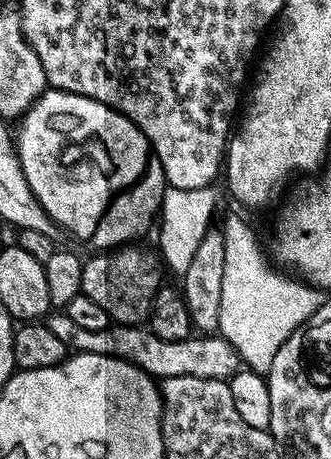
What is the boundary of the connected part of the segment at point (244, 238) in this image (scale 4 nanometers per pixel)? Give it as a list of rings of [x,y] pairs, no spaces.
[[[228,218],[226,225],[224,224],[224,232],[230,249],[224,247],[226,293],[221,292],[217,332],[225,341],[232,343],[238,353],[239,362],[249,372],[266,375],[272,367],[272,359],[276,359],[276,351],[284,347],[296,328],[295,278],[271,264],[263,246],[262,249],[258,246],[253,231],[240,218]]]

